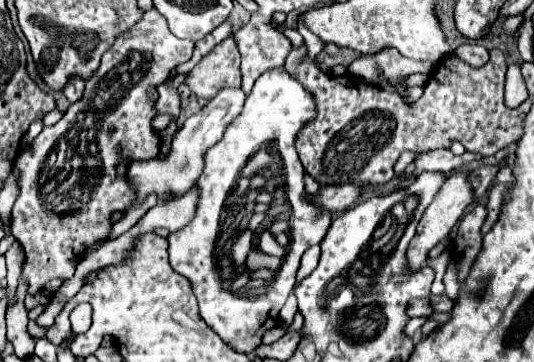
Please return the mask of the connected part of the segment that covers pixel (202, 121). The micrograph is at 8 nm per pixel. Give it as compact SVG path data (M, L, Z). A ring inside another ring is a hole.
M241 88L221 90L197 114L193 114L191 118L185 120L185 124L175 132L175 136L171 140L171 148L165 156L159 154L153 160L137 160L137 162L129 164L127 180L129 180L129 184L133 184L133 188L137 192L135 204L141 204L149 194L155 194L159 202L169 202L169 200L177 200L185 192L189 192L197 184L197 180L203 172L207 148L211 148L213 144L217 144L223 138L229 122L233 122L239 116L243 102L245 102L245 94Z

